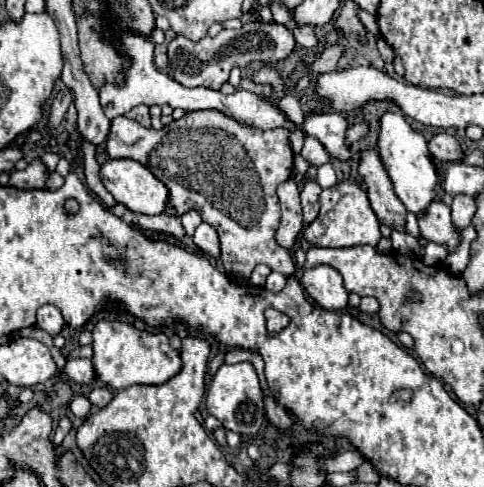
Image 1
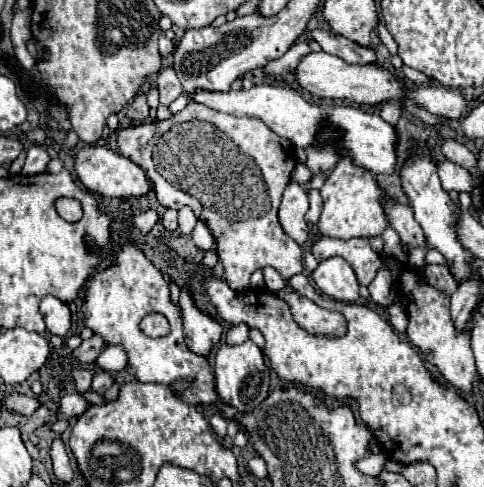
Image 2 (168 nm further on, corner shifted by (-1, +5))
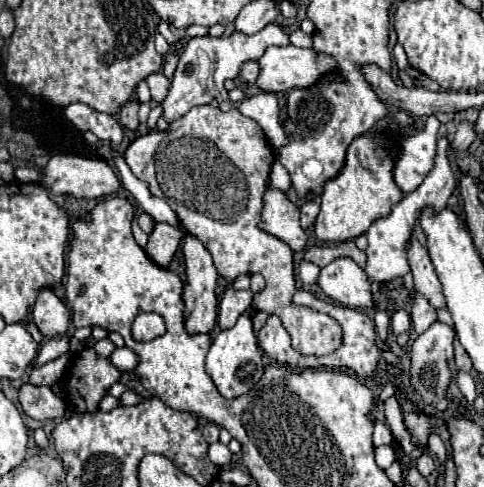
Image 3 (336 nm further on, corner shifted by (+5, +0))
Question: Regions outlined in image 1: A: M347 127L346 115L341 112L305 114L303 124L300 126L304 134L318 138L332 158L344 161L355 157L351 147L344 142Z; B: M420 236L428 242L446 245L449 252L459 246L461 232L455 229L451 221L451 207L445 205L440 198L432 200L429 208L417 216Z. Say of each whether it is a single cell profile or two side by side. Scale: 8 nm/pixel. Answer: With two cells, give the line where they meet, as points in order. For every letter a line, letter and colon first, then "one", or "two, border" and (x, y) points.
A: one
B: one

